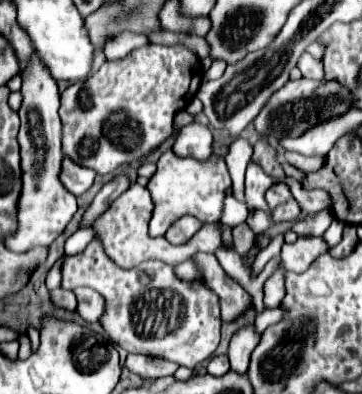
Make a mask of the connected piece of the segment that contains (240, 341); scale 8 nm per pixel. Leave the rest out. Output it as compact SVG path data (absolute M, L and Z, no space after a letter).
M253 327L237 331L231 339L229 353L227 353L227 357L231 361L231 371L243 375L247 371L249 357L251 357L251 351L255 347L257 347L257 333L253 331Z

